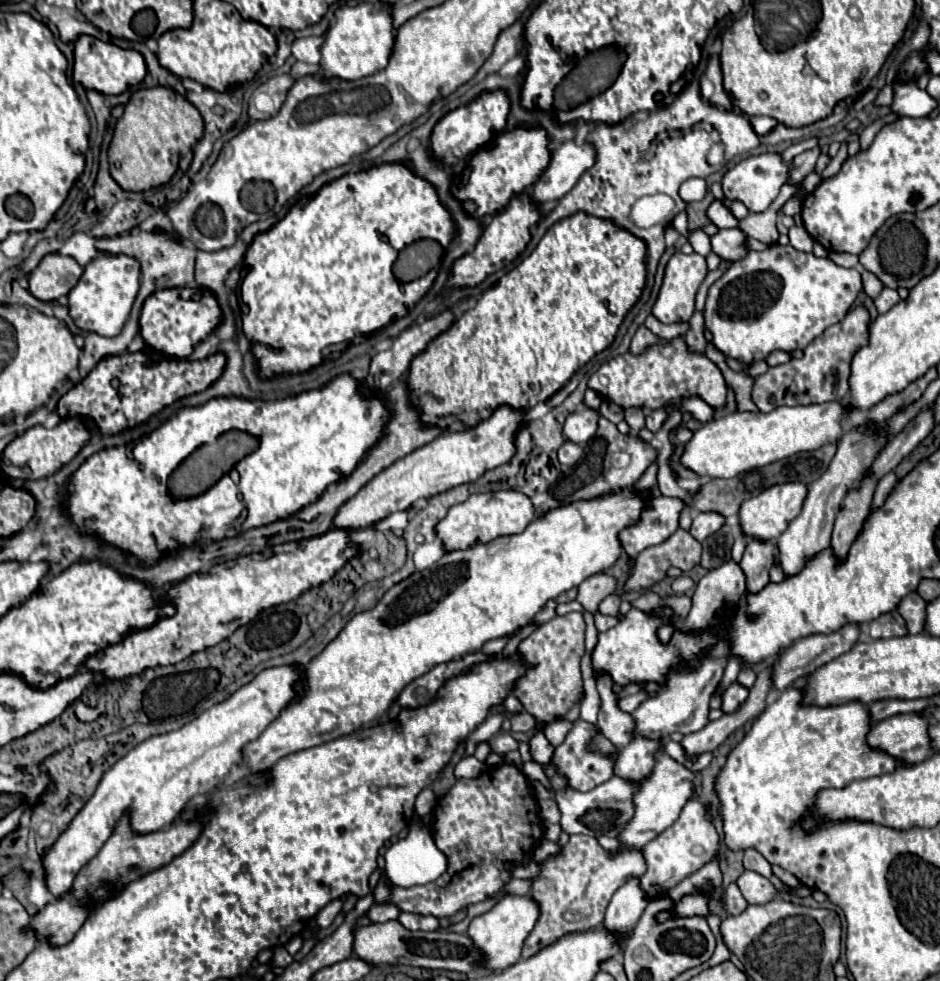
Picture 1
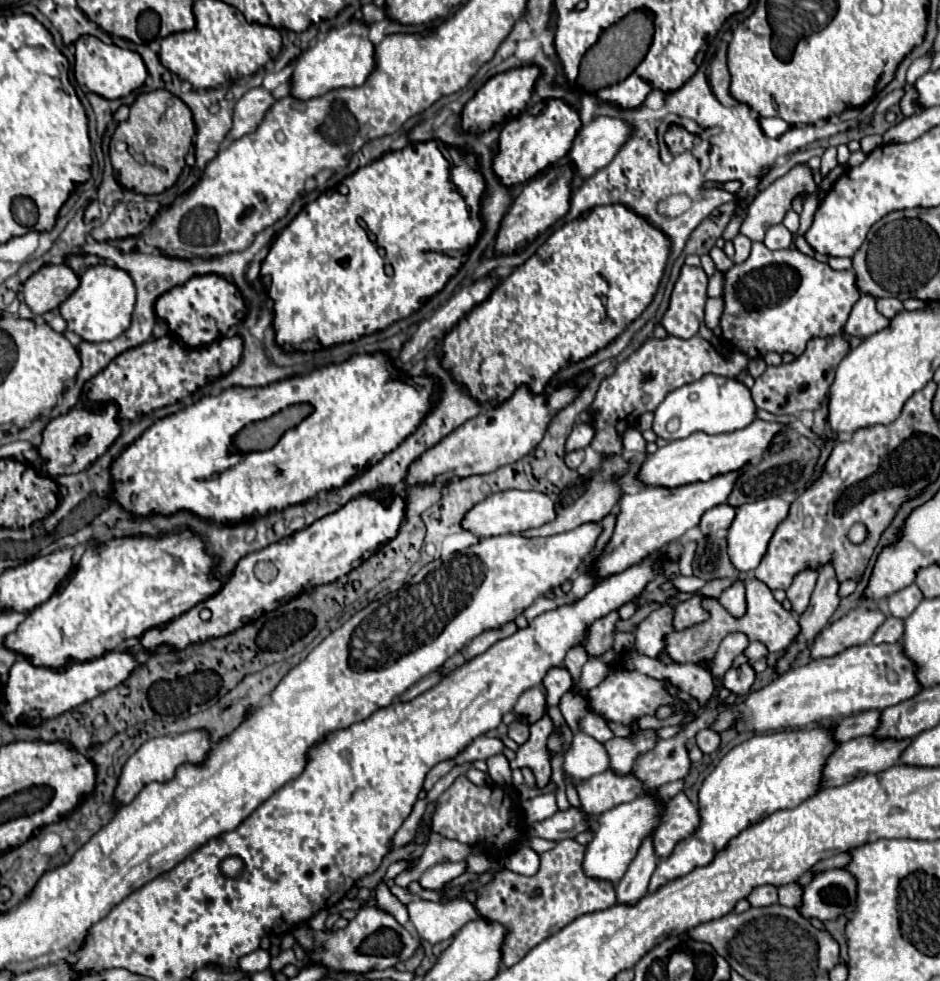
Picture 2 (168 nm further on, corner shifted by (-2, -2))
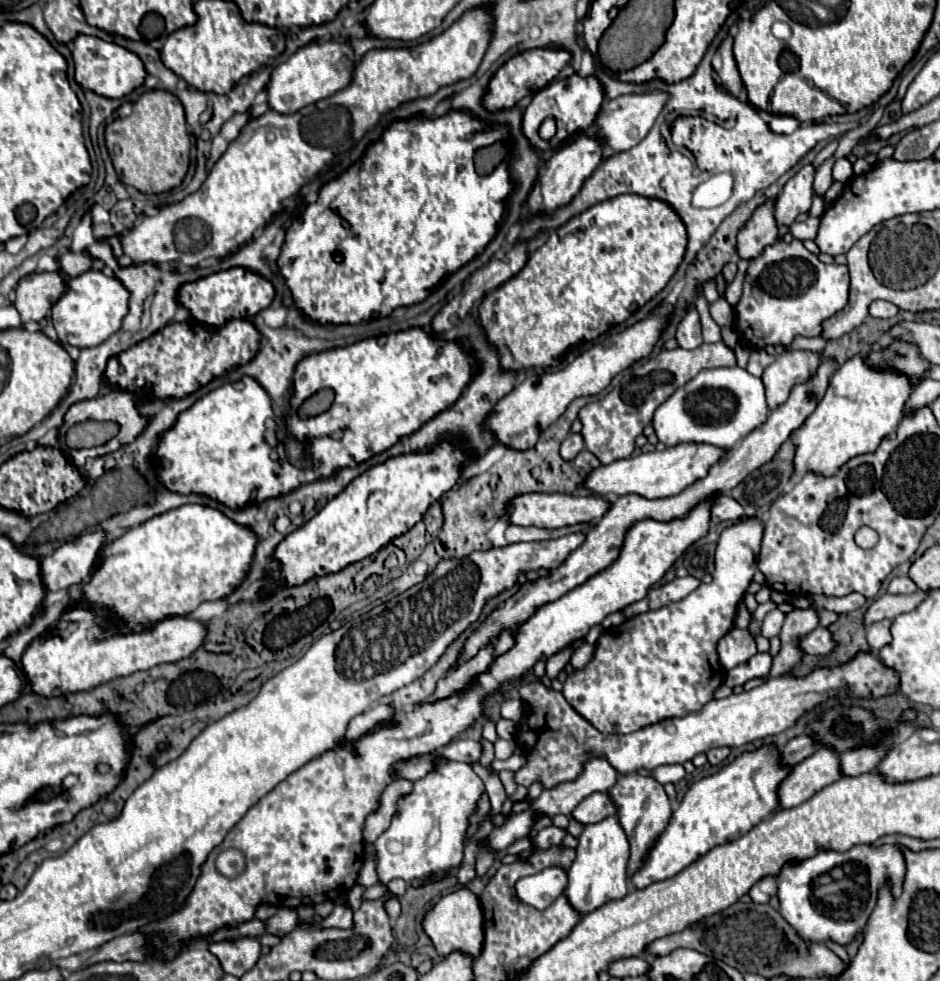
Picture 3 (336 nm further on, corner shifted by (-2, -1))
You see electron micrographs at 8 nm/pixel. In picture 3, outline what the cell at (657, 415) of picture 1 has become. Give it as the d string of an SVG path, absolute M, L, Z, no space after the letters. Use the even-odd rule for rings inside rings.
M741 367L703 369L687 385L679 387L653 417L653 427L663 445L677 443L711 443L731 449L739 439L745 439L753 429L767 421L769 407L765 403L763 383Z

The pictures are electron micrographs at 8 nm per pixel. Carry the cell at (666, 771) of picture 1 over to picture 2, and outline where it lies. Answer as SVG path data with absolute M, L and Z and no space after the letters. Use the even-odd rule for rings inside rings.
M639 796L633 802L625 802L625 806L615 806L613 810L601 814L597 818L595 836L585 848L585 856L583 856L585 876L595 880L605 880L617 886L625 870L629 868L633 854L637 854L637 846L641 846L641 838L645 838L649 830L657 828L661 814L663 814L663 806L657 806L657 802L653 802L653 798L649 796Z

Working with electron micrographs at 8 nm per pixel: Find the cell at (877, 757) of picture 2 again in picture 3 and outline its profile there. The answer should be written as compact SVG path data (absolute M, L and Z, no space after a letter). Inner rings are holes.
M821 747L805 761L797 763L791 775L779 787L779 801L783 809L797 807L809 797L813 797L823 787L841 779L839 753Z

